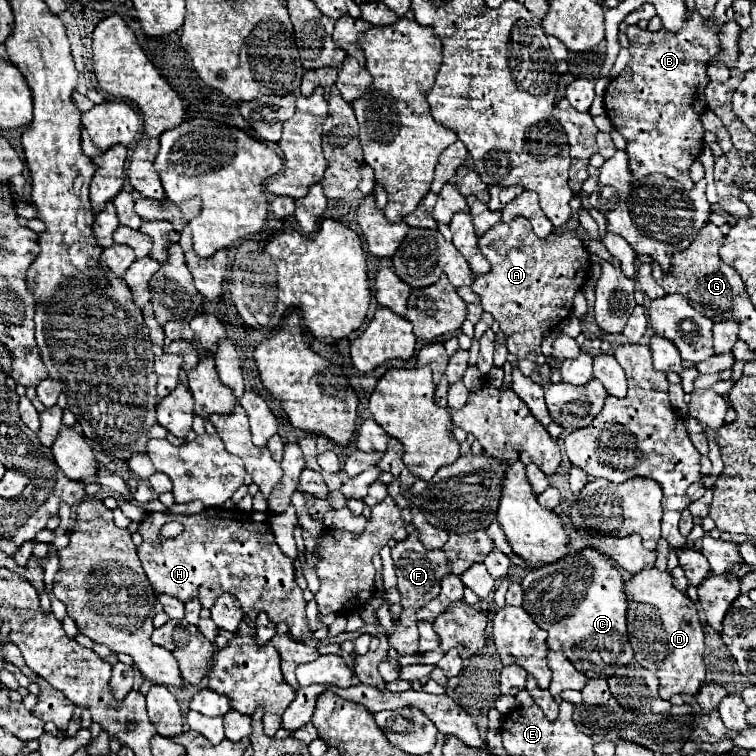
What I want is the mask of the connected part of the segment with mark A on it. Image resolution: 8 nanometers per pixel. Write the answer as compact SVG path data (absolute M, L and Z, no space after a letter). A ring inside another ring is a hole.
M517 216L513 222L497 222L479 238L479 250L489 260L491 270L487 274L479 274L473 280L473 292L481 296L481 306L485 312L493 314L493 318L501 324L501 330L507 336L509 354L517 356L519 360L531 360L535 364L545 364L545 356L541 354L541 338L545 332L559 326L561 320L571 316L573 296L577 290L583 288L585 278L589 274L589 252L585 250L583 242L575 238L575 232L559 232L549 234L547 238L537 238L531 230L529 220Z

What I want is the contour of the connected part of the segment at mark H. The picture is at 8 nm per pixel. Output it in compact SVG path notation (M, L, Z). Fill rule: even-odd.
M205 510L201 514L181 516L185 530L177 538L167 540L159 536L159 528L167 522L169 514L147 514L139 528L143 544L137 552L157 594L169 594L181 602L199 598L203 608L211 608L223 592L229 592L239 600L243 612L251 620L255 620L259 612L267 612L273 622L287 622L293 638L313 636L305 614L307 602L295 580L293 560L281 552L271 528L259 532L261 526L245 516Z

